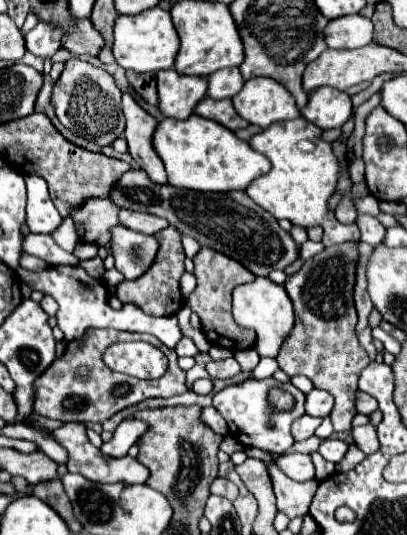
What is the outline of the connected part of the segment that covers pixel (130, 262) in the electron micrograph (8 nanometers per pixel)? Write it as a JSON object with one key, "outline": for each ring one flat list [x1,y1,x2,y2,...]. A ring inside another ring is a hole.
{"outline":[[122,225,112,227,110,249,116,259,116,269,124,273,126,279,138,279,144,275,158,253,156,237,134,233]]}

